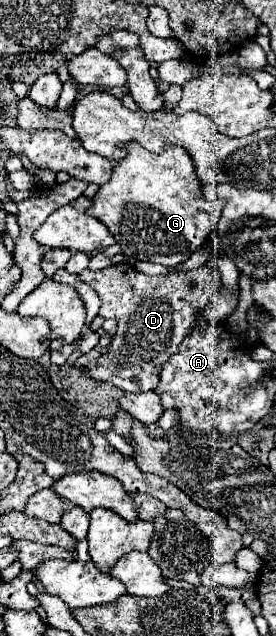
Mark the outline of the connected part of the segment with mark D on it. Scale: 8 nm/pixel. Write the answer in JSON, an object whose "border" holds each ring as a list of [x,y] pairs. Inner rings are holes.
{"border":[[[117,263],[99,271],[83,269],[79,277],[97,291],[101,299],[99,317],[117,321],[117,335],[111,341],[111,351],[101,355],[99,365],[89,365],[87,371],[93,379],[109,381],[125,393],[153,391],[157,387],[163,363],[177,351],[191,329],[203,325],[203,321],[197,323],[199,315],[223,287],[221,273],[213,263],[157,277],[149,277],[131,265]],[[121,339],[123,347],[119,347]]]}

